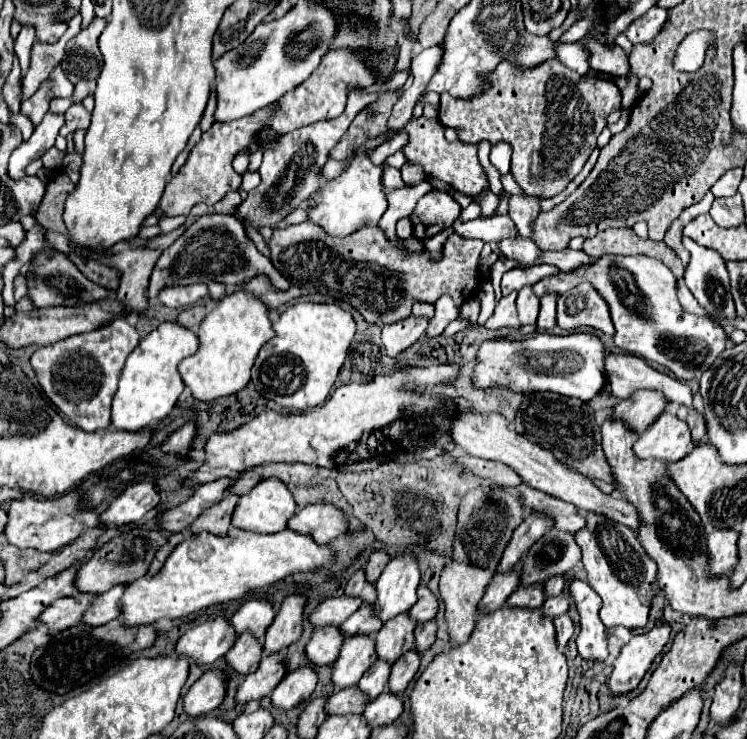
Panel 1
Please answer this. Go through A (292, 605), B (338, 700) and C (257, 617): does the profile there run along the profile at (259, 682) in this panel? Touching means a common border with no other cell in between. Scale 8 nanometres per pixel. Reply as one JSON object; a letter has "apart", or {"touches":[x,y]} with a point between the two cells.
{"A":{"touches":[273,652]},"B":"apart","C":"apart"}

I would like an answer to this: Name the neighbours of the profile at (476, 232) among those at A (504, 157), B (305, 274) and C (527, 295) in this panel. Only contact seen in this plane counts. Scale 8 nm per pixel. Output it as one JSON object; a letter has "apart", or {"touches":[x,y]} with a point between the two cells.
{"A":"apart","B":{"touches":[470,237]},"C":"apart"}

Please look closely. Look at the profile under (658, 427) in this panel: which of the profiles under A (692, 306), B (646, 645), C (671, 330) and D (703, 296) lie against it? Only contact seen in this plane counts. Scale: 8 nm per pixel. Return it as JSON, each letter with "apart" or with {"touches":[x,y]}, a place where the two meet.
{"A":"apart","B":"apart","C":"apart","D":"apart"}

